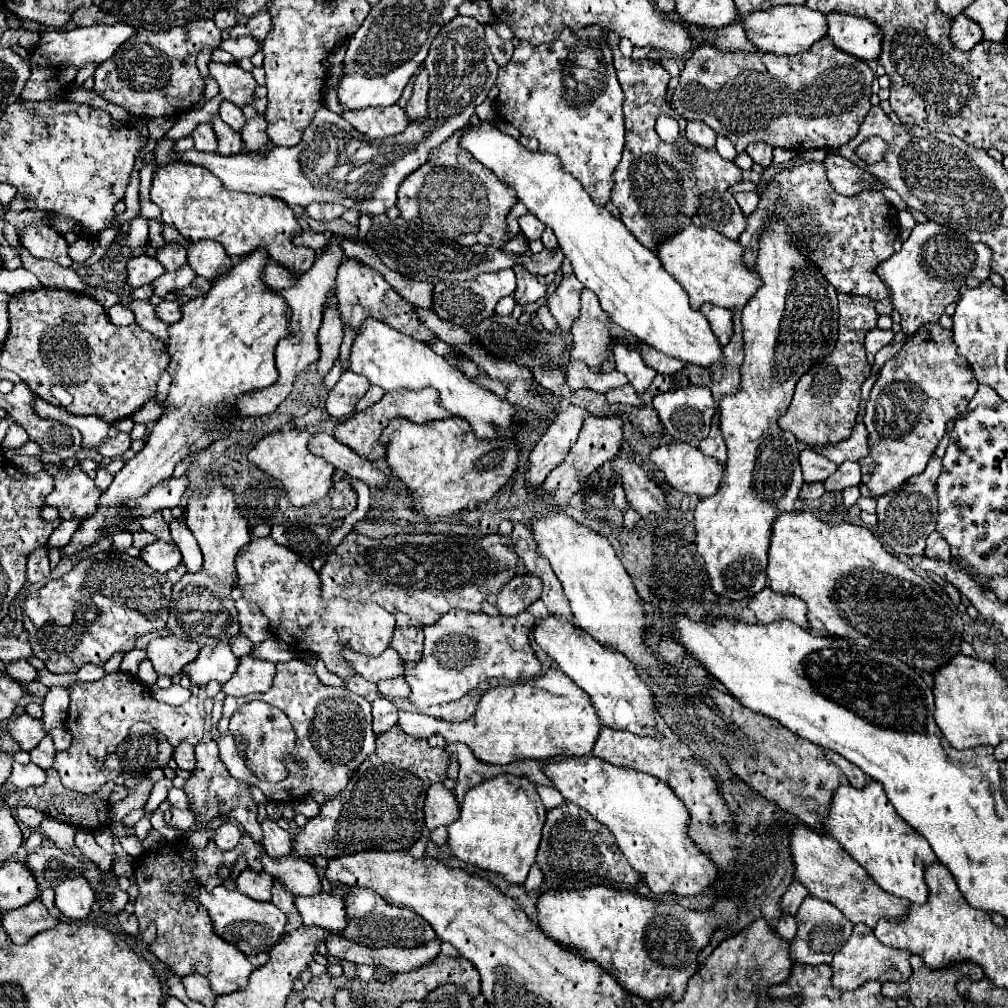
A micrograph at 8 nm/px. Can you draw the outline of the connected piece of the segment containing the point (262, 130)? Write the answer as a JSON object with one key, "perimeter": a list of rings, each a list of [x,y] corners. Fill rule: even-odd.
{"perimeter":[[[260,114],[256,118],[252,118],[252,120],[248,120],[240,134],[242,134],[242,140],[244,140],[248,152],[262,150],[270,140],[268,134],[266,134],[266,120]]]}

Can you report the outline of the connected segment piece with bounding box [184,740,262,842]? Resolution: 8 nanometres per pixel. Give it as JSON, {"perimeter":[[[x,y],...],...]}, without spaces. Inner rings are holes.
{"perimeter":[[[210,740],[208,744],[200,742],[196,746],[196,770],[186,780],[184,792],[188,796],[188,808],[194,812],[198,824],[208,824],[210,820],[224,814],[226,818],[236,820],[242,826],[244,834],[254,838],[254,842],[262,842],[262,828],[256,820],[256,802],[250,794],[250,788],[244,788],[242,782],[228,774],[222,760],[218,758],[218,746],[214,740]]]}

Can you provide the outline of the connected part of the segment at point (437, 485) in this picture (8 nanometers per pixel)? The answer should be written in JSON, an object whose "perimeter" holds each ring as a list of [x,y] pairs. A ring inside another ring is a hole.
{"perimeter":[[[404,418],[392,420],[386,428],[390,440],[386,450],[386,462],[392,470],[392,476],[404,484],[404,488],[412,494],[412,510],[424,514],[428,520],[446,518],[456,512],[468,510],[472,506],[488,502],[514,474],[518,462],[518,438],[498,438],[498,440],[478,440],[470,424],[462,418],[444,418],[426,424],[414,424]]]}

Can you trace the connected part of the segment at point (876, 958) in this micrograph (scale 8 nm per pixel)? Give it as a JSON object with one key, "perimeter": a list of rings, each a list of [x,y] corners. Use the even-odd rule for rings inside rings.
{"perimeter":[[[856,924],[848,942],[842,946],[842,950],[834,956],[830,968],[832,968],[832,988],[840,990],[840,992],[848,992],[848,990],[856,990],[860,988],[860,984],[868,982],[868,980],[878,980],[878,982],[906,982],[906,978],[910,976],[910,954],[906,950],[896,950],[896,948],[888,948],[884,944],[878,942],[878,938],[874,936],[872,928],[864,926],[864,924]]]}

